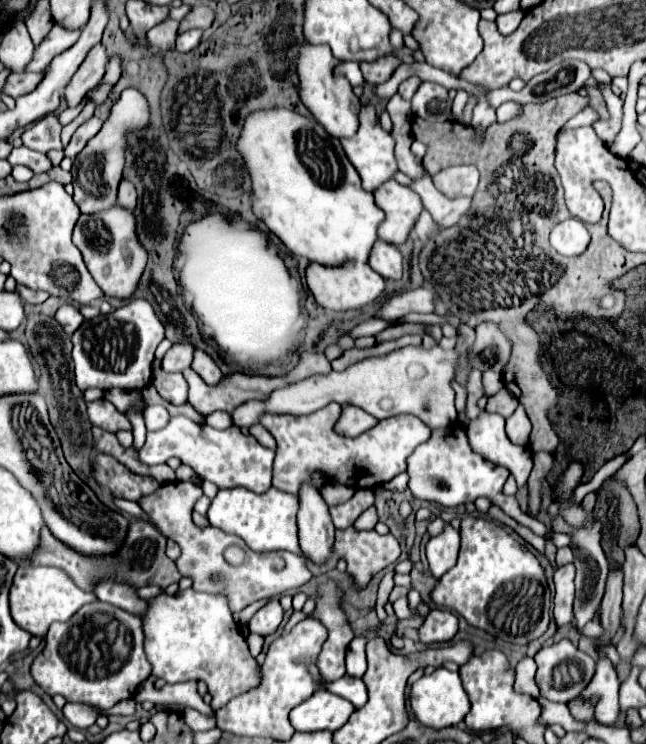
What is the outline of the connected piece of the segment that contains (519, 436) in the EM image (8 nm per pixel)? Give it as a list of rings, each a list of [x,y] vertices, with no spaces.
[[[518,406],[516,412],[506,418],[506,436],[510,438],[512,444],[520,444],[520,446],[528,446],[528,436],[530,436],[530,420],[524,414],[524,408]]]

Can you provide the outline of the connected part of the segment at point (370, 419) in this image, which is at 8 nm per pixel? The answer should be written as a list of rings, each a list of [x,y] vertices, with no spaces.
[[[344,406],[342,408],[342,416],[336,422],[336,432],[344,434],[344,436],[358,436],[366,430],[370,430],[378,420],[374,416],[368,416],[364,410],[360,408],[352,408],[352,406]]]

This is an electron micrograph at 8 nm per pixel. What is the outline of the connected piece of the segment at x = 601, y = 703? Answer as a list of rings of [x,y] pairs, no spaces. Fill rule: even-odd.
[[[600,656],[598,666],[596,666],[596,674],[580,696],[584,696],[584,698],[586,696],[600,696],[600,700],[596,704],[596,718],[602,724],[612,724],[618,716],[618,710],[620,710],[619,688],[620,682],[614,666],[610,665],[608,658]]]

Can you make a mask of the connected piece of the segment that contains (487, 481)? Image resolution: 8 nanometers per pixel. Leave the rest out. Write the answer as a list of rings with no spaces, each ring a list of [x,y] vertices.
[[[460,422],[448,424],[448,428],[432,430],[430,440],[420,444],[416,448],[416,452],[412,452],[412,456],[408,456],[406,474],[408,474],[408,490],[418,500],[436,502],[436,504],[442,504],[442,506],[460,506],[460,504],[474,502],[476,498],[484,496],[492,504],[500,506],[510,518],[528,526],[536,534],[540,534],[542,537],[549,535],[557,548],[570,546],[570,536],[568,534],[547,533],[546,526],[542,522],[538,522],[536,518],[532,518],[528,513],[518,508],[516,498],[502,494],[502,486],[504,486],[506,478],[510,476],[510,472],[506,468],[498,466],[498,464],[488,462],[480,454],[472,452],[468,436],[466,436],[466,428]]]

